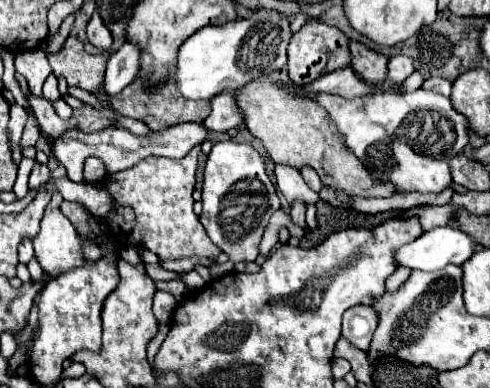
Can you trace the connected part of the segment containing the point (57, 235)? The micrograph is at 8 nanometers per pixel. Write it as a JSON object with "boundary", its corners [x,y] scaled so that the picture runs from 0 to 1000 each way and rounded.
{"boundary":[[[118,490],[106,495],[106,521],[102,536],[94,536],[94,552],[82,572],[82,598],[69,613],[69,644],[73,644],[73,670],[82,675],[86,696],[102,711],[118,711],[127,701],[139,701],[147,691],[163,691],[180,675],[196,675],[200,670],[200,644],[192,624],[167,619],[163,603],[151,593],[151,582],[143,577],[143,567],[118,541],[118,526],[127,521],[127,500]]]}

